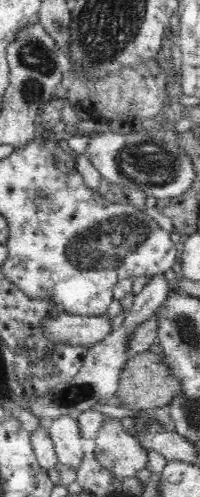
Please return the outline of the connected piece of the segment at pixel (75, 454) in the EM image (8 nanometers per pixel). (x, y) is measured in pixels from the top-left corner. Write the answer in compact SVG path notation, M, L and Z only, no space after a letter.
M67 415L53 419L46 424L51 440L55 444L58 462L77 471L83 463L85 449L84 441L80 436L78 420Z

